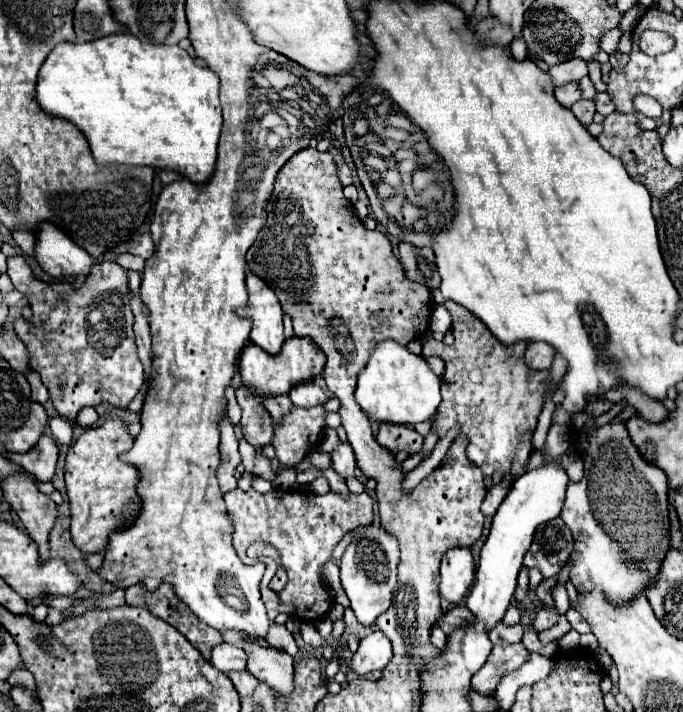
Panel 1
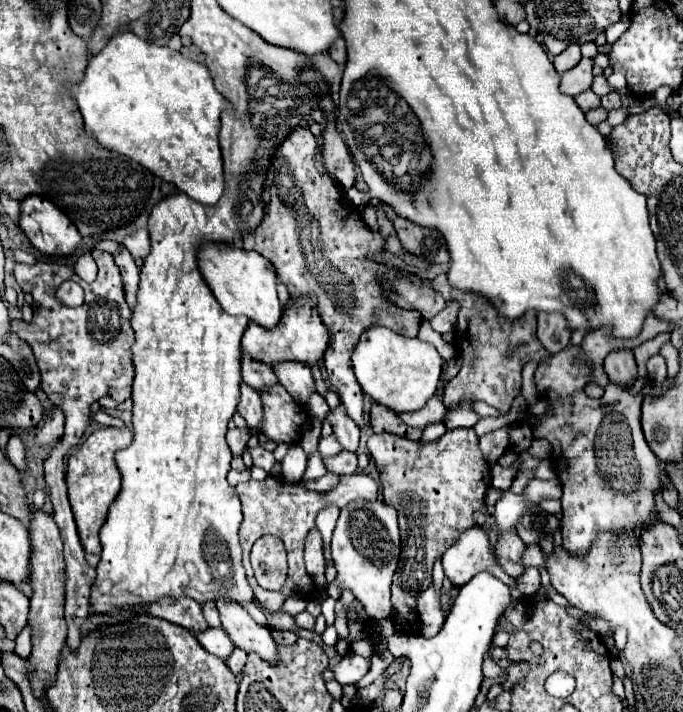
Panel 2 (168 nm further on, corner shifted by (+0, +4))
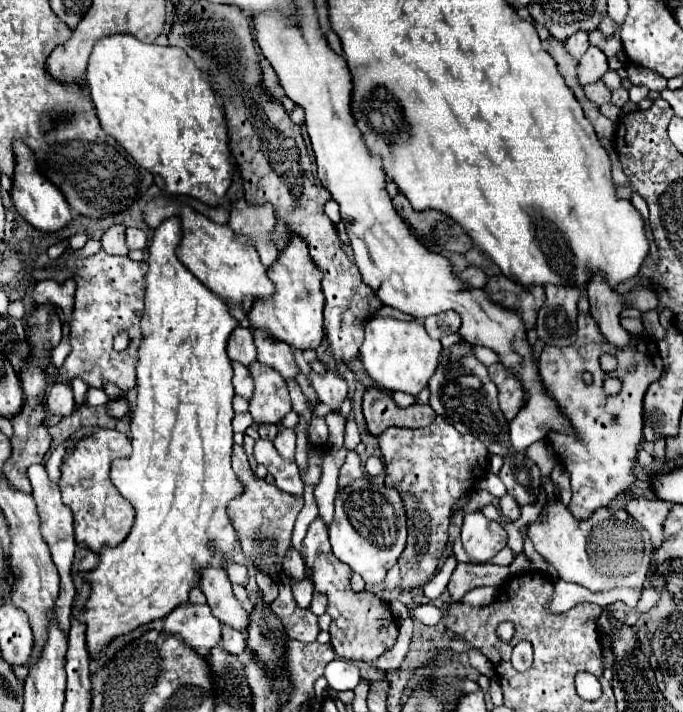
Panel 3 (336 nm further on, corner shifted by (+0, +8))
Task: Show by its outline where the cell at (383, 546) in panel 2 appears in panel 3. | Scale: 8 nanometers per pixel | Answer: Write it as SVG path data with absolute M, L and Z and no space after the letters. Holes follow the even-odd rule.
M379 478L357 480L337 492L335 518L329 528L329 540L333 554L349 564L367 586L383 582L389 568L393 568L405 548L407 518L401 504L401 496L393 488L385 488Z

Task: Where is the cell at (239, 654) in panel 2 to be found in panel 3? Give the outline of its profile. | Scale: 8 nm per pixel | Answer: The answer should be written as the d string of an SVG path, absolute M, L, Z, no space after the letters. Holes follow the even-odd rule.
M223 626L223 648L235 656L243 654L247 650L245 646L245 636L229 626Z

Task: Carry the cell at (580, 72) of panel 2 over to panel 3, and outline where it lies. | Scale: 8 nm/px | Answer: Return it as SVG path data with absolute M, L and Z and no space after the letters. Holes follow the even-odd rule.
M589 46L589 50L585 52L585 56L579 60L577 80L579 80L581 86L587 86L587 84L597 82L607 70L609 70L607 56L599 48Z

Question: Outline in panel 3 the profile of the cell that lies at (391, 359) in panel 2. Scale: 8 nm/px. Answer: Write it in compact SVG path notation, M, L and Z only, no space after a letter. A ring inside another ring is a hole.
M375 316L365 324L365 340L359 348L359 358L367 376L377 388L387 392L407 392L417 396L427 388L441 356L441 342L433 340L421 322L401 322L395 318Z

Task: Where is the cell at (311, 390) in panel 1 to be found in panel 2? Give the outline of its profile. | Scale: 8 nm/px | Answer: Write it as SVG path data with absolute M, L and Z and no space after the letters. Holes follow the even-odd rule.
M281 362L273 366L279 384L299 402L305 404L315 390L315 382L307 364L301 362Z

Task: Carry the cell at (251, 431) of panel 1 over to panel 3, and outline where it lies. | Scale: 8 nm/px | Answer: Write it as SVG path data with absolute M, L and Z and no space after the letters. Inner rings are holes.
M233 362L233 370L235 370L233 372L233 388L235 388L235 394L241 396L241 398L245 398L249 402L251 396L253 396L253 390L255 390L253 380L251 380L251 372L249 372L247 366L237 364L237 362Z

